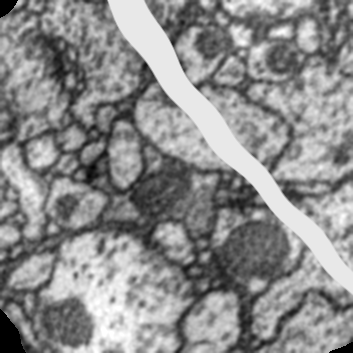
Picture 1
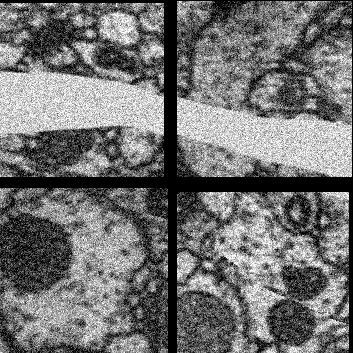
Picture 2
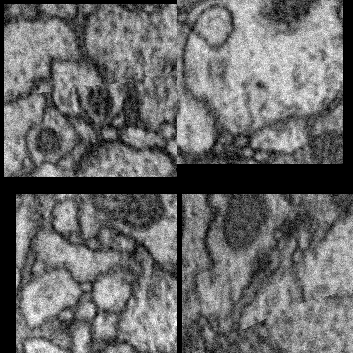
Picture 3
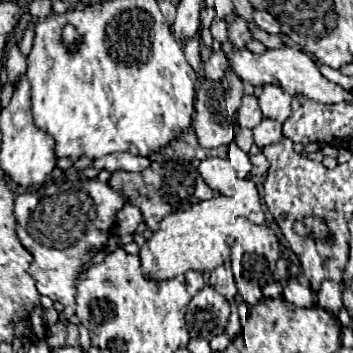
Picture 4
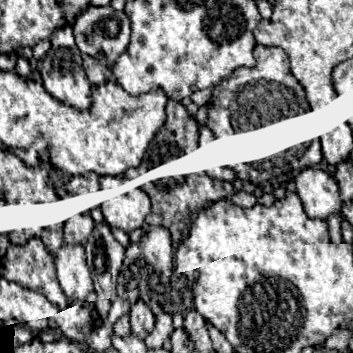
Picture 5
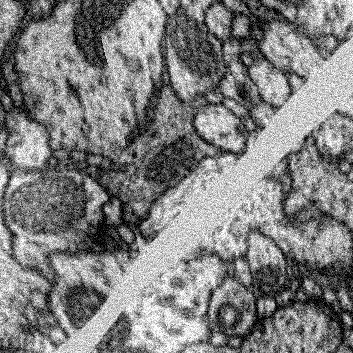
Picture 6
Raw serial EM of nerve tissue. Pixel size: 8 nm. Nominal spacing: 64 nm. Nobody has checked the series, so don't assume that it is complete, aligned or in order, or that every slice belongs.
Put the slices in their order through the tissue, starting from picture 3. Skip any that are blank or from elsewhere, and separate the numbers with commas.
3, 1, 4, 6, 5, 2

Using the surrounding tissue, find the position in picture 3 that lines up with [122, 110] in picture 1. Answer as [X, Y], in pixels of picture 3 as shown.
[78, 18]

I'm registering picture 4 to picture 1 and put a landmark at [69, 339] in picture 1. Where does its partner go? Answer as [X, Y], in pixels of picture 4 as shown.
[122, 22]

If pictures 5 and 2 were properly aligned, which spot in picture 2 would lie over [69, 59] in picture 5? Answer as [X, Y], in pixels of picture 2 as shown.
[291, 100]

